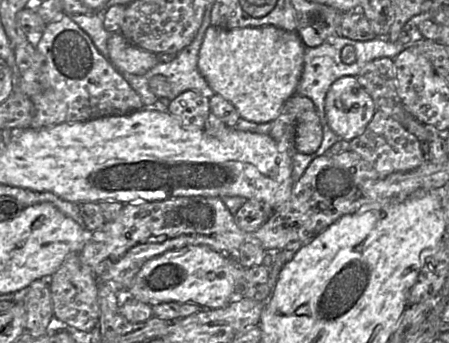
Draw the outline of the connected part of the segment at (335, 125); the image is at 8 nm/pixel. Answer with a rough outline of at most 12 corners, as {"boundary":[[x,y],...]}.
{"boundary":[[356,77],[328,89],[331,130],[351,141],[371,121],[375,104]]}

